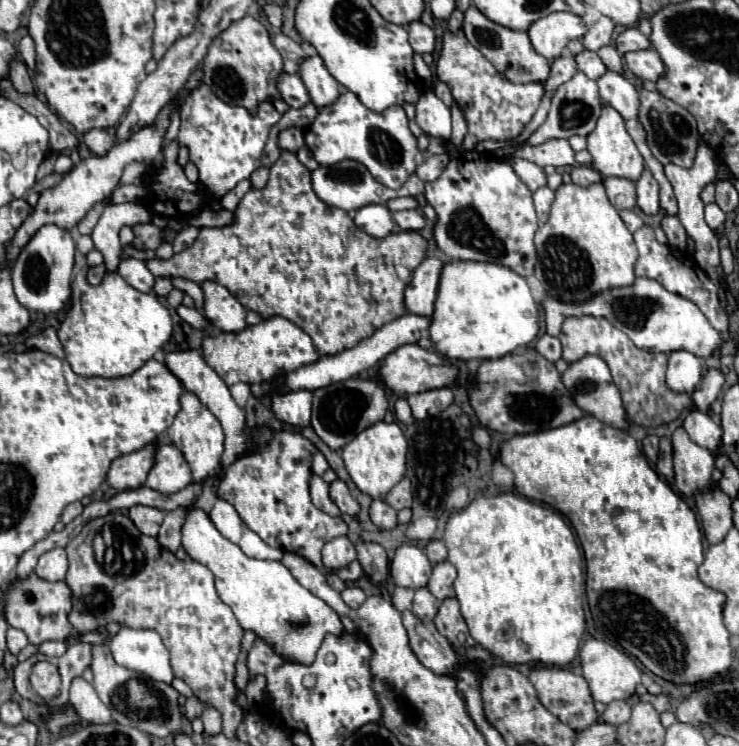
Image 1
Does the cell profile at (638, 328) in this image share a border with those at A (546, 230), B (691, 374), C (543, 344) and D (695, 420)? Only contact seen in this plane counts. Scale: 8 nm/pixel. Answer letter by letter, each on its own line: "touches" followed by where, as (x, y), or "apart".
A: touches (591, 297)
B: touches (687, 352)
C: touches (550, 335)
D: apart

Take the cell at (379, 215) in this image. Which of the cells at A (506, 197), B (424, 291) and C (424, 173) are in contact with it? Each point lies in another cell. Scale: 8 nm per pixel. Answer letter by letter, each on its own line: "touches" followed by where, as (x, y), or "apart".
A: apart
B: apart
C: apart

